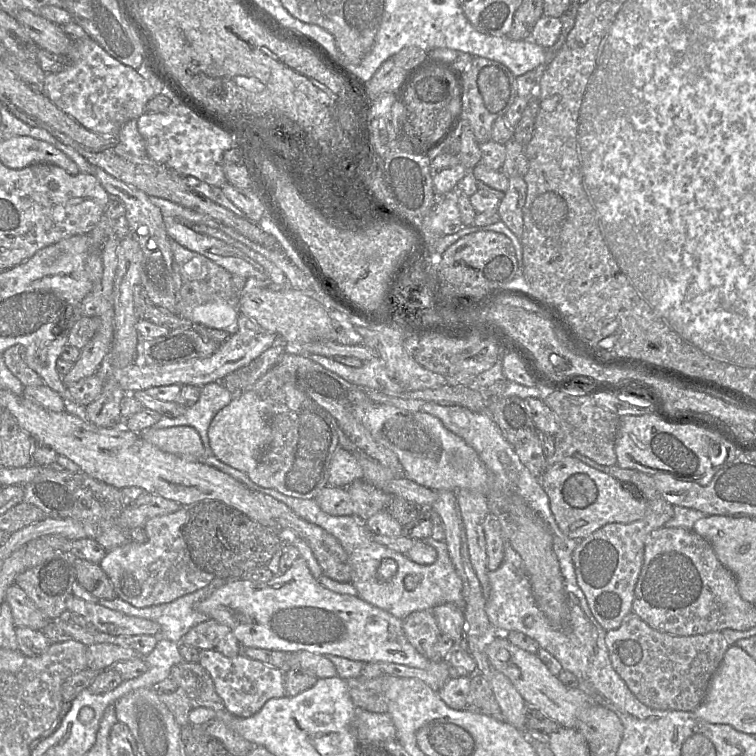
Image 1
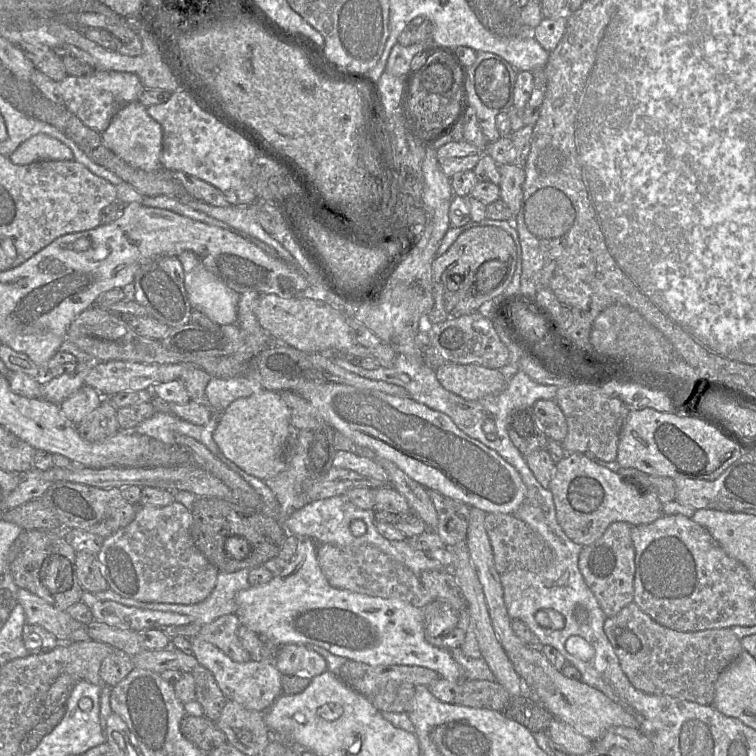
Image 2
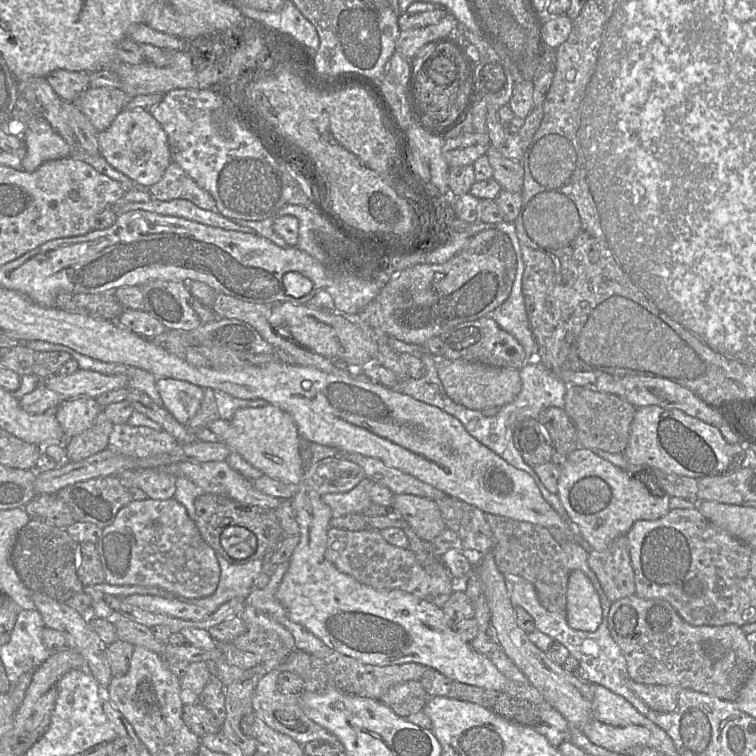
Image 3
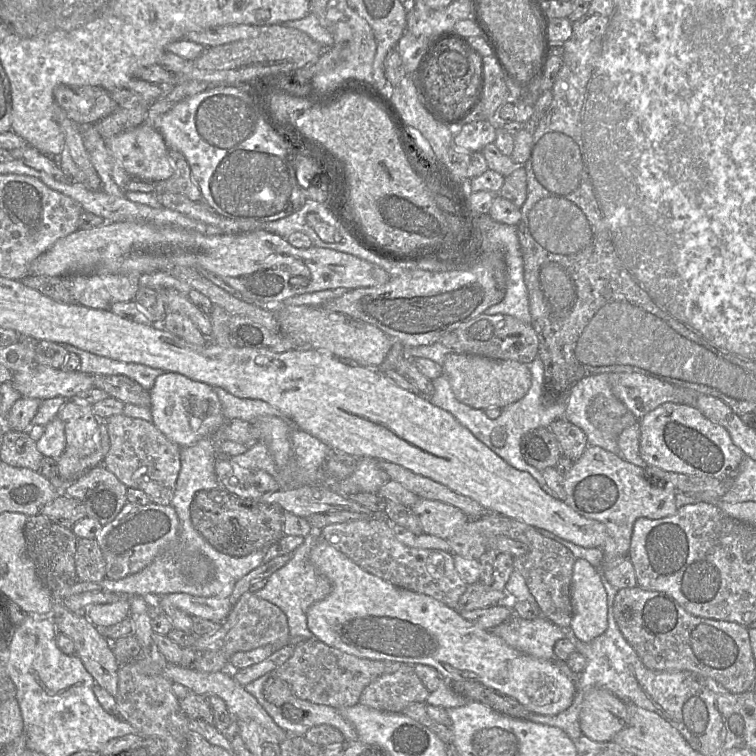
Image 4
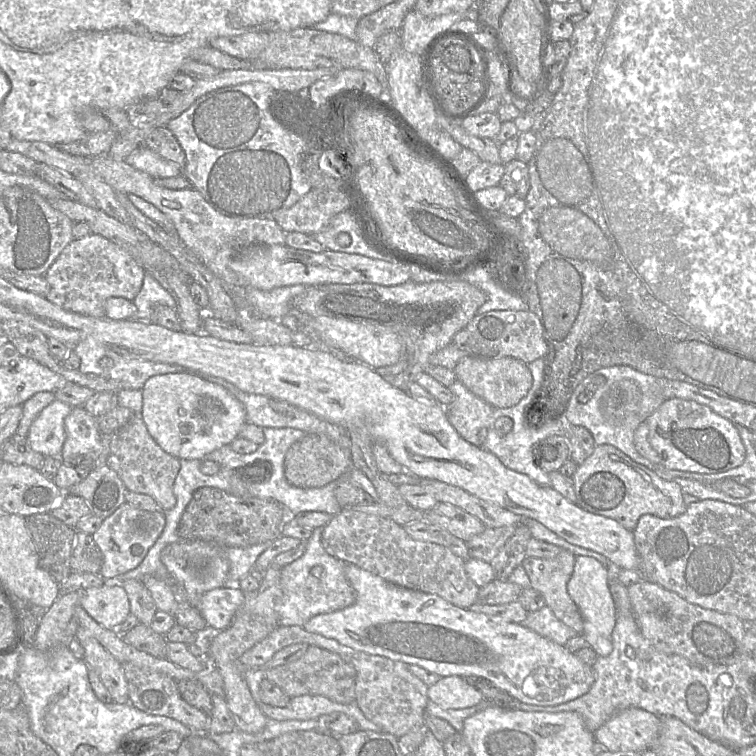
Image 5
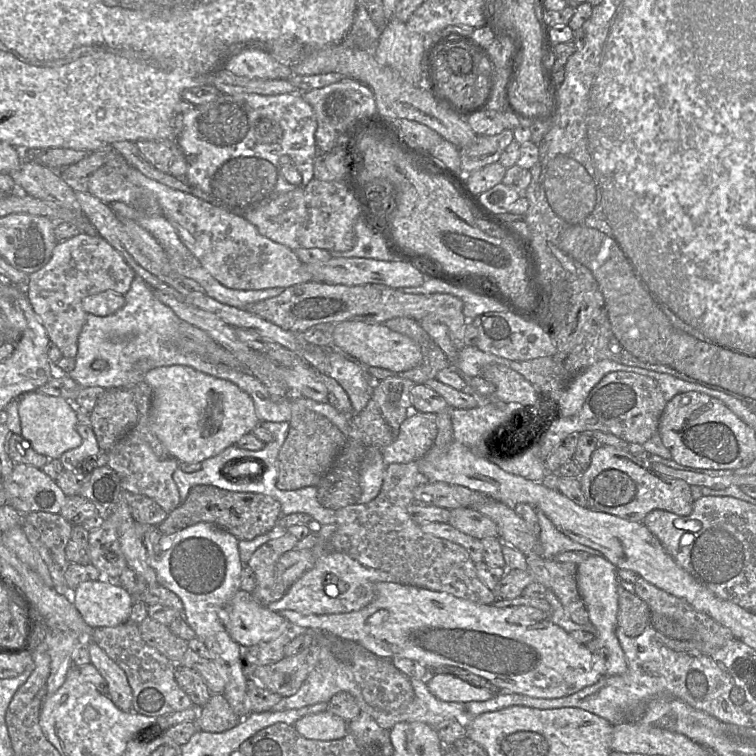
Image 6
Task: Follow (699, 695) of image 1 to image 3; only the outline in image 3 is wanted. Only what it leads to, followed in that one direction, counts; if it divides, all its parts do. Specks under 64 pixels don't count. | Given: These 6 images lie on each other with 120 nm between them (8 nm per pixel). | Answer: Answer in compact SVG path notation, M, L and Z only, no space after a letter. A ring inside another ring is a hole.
M636 594L619 599L612 602L607 622L612 639L626 659L630 678L640 684L676 686L735 701L754 667L749 655L749 643L739 626L690 625L668 602L661 599L643 599Z

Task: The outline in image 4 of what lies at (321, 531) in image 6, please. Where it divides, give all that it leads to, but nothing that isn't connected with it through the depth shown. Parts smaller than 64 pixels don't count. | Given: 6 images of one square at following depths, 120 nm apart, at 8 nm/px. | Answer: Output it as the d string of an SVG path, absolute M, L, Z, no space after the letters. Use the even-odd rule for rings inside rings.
M312 531L294 550L291 559L267 578L261 590L254 592L258 597L273 603L282 610L287 617L291 638L302 638L304 641L314 638L308 629L307 610L314 603L326 598L333 589L331 581L319 574L310 561L310 552L319 539L320 532Z

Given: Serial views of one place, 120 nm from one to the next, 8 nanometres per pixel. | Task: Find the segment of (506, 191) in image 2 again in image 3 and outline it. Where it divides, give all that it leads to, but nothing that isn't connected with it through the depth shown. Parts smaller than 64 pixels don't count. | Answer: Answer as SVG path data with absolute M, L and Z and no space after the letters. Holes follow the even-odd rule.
M491 147L487 154L493 169L493 178L503 190L521 192L524 178L523 166L519 161L505 158L497 149Z

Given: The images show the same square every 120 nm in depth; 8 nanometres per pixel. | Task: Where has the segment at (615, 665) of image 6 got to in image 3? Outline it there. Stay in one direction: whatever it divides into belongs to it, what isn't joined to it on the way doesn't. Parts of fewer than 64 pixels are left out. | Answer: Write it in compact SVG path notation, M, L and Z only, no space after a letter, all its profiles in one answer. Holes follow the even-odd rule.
M580 570L569 575L566 620L575 630L595 632L602 622L598 593L589 578Z

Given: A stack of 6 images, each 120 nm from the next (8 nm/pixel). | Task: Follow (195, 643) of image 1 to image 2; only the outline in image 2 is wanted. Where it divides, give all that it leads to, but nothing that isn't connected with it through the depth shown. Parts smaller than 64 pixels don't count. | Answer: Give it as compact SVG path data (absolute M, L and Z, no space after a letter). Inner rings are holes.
M236 614L222 616L201 627L197 636L223 651L235 662L248 662L251 655L242 647L237 631L240 621Z

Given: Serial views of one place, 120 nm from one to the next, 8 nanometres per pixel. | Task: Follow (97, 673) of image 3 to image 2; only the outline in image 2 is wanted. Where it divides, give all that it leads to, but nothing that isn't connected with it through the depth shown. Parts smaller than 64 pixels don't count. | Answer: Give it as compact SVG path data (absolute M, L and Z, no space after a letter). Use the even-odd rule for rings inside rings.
M19 588L18 603L24 608L26 623L42 626L53 634L59 643L69 642L72 617L29 590Z

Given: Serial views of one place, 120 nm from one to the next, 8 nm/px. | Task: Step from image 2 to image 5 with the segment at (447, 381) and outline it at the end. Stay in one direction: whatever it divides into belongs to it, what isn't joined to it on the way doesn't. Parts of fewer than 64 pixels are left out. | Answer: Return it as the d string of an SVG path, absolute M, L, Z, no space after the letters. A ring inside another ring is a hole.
M468 355L453 369L458 381L472 393L493 407L508 408L523 399L533 384L533 377L527 364L513 357L484 358Z

